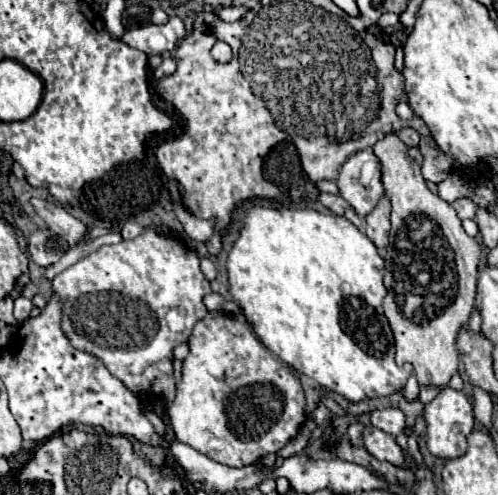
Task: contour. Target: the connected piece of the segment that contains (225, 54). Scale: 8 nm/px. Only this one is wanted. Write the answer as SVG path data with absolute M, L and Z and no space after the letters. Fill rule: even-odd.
M218 41L217 45L215 46L211 50L211 55L217 62L224 64L232 59L233 57L232 50L228 44L222 41ZM221 47L223 48L224 51L222 53L219 53Z

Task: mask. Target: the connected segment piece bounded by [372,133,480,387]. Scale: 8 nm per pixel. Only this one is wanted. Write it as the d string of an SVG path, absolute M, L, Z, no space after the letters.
M390 133L384 139L376 141L372 149L382 163L384 189L392 201L388 275L384 279L388 295L384 299L384 315L388 317L394 333L396 363L412 363L420 385L440 387L448 383L454 373L458 373L460 361L456 349L456 335L462 327L466 327L474 309L480 245L474 237L466 235L456 211L426 187L426 181L420 173L420 165L416 165L416 161L408 155L408 147L398 139L396 133Z

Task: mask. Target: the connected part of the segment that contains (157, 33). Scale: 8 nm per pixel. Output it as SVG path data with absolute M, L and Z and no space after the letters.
M170 17L166 25L146 25L134 31L128 31L126 43L136 45L146 55L161 55L176 48L178 41L186 35L184 21L180 17Z

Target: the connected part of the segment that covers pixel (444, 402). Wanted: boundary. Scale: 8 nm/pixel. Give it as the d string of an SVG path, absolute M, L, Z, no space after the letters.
M450 387L442 389L434 401L424 405L424 419L426 419L426 447L432 455L442 459L456 459L466 453L468 449L466 437L474 429L474 415L472 403L462 391L454 391Z

